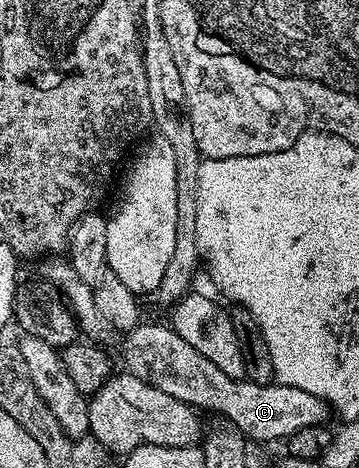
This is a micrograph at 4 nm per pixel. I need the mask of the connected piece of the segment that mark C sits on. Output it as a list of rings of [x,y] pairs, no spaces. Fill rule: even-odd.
[[[143,322],[126,338],[123,356],[130,373],[196,409],[209,408],[223,414],[222,417],[240,429],[250,441],[269,442],[283,436],[291,438],[299,426],[319,426],[317,424],[331,415],[326,400],[296,386],[230,378],[193,345],[183,341],[176,329]]]

